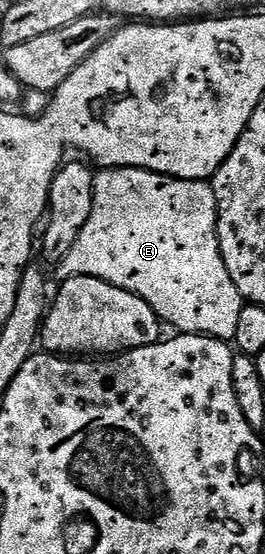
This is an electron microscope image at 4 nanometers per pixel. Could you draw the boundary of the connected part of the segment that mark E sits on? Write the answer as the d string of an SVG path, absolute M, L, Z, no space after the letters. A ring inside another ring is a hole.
M123 166L117 170L101 169L94 180L94 208L90 208L90 220L86 220L86 228L82 228L74 248L70 248L70 252L64 257L63 263L59 267L59 270L61 269L59 277L61 279L77 278L78 276L101 278L126 292L136 294L142 300L146 300L146 304L150 304L150 308L154 308L161 323L168 325L169 322L174 328L173 331L182 334L204 334L208 338L221 340L235 339L238 332L238 312L242 312L246 303L244 297L238 292L234 280L230 280L230 272L226 272L226 260L222 260L220 241L216 231L216 204L216 197L207 181L191 182L129 166Z

